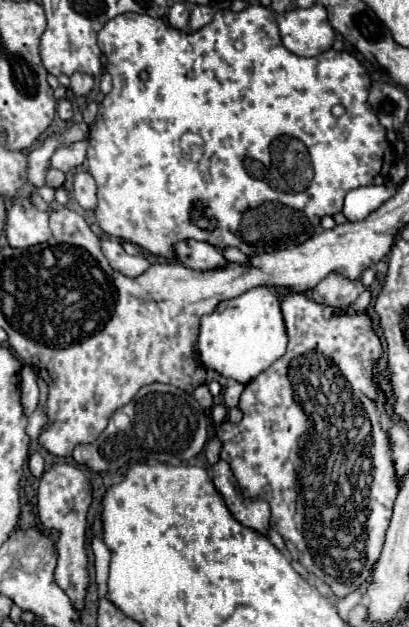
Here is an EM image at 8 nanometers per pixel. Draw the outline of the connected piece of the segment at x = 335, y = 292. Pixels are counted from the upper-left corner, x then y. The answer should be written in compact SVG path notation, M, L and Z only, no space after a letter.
M329 274L321 284L309 290L309 296L315 302L345 308L357 300L357 296L365 290L361 280L349 280L347 276L341 274Z

